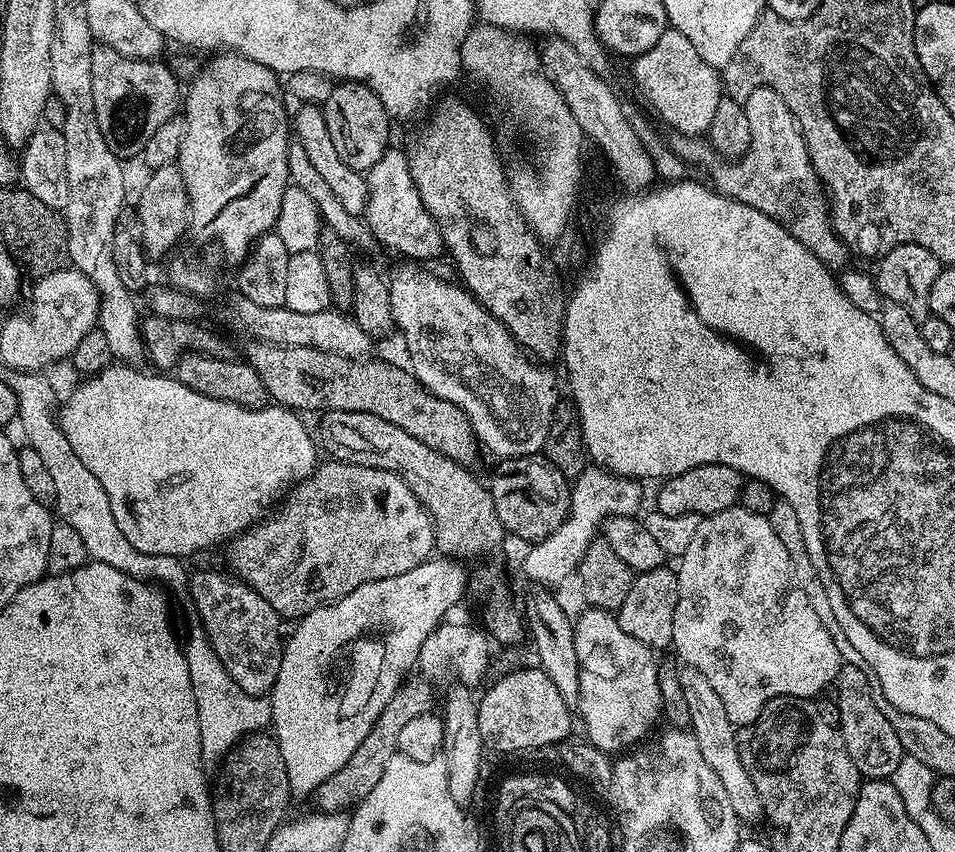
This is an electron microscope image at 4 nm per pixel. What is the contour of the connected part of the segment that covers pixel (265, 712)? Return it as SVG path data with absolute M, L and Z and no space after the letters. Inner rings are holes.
M188 610L184 616L182 647L198 706L202 758L205 765L219 765L245 736L250 736L253 732L263 732L271 725L272 702L267 695L246 694L246 690L242 690L242 686L238 686L238 682L234 682L234 678L226 674L218 654L214 654L210 646L204 624L195 610Z

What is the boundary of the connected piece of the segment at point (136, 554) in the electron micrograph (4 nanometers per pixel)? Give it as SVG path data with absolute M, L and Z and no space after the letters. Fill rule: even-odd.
M40 372L7 373L6 379L10 390L16 395L18 425L24 431L27 447L38 452L50 475L54 478L55 511L60 511L59 519L63 523L74 526L78 530L82 542L86 545L88 559L92 562L109 564L131 576L139 576L149 582L165 580L176 592L187 593L190 588L190 572L184 569L185 561L179 556L151 556L142 554L126 542L126 534L118 530L118 522L114 522L114 514L110 510L110 498L106 498L106 490L102 490L102 482L82 466L82 458L70 450L70 442L60 429L57 413L52 412L52 403L56 400L56 392L47 380L47 375Z

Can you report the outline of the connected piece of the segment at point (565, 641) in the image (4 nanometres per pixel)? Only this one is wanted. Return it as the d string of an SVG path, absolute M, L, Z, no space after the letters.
M536 586L533 592L522 603L522 615L526 621L526 632L532 636L532 644L536 647L538 667L545 672L558 686L558 692L570 706L580 703L580 667L578 666L578 652L574 650L574 620L564 613L562 605L556 601L555 591L544 586Z

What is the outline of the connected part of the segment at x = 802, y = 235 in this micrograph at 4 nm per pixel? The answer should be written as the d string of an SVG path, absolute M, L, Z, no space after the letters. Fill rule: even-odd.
M766 87L756 88L742 103L746 118L750 120L750 144L740 159L735 162L723 159L707 139L681 135L677 135L672 144L677 158L708 168L712 175L710 184L715 191L746 206L754 206L754 210L762 210L762 214L774 218L774 222L798 238L798 242L802 242L802 246L813 252L829 270L843 269L850 253L832 228L825 189L812 169L808 147L790 106L782 102L773 88Z

